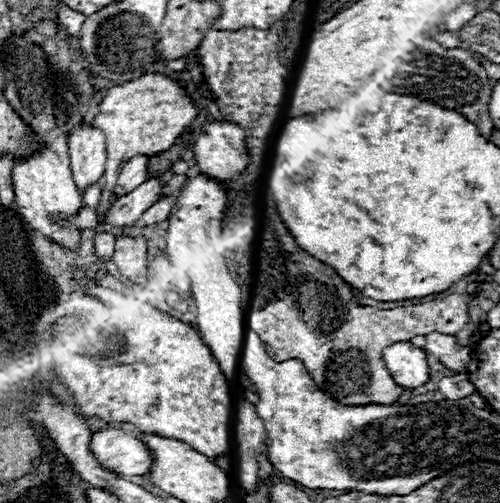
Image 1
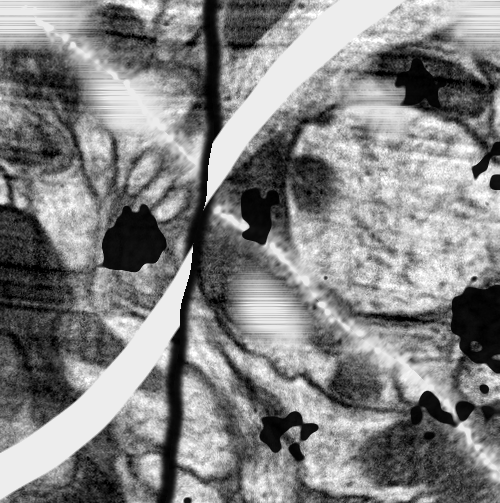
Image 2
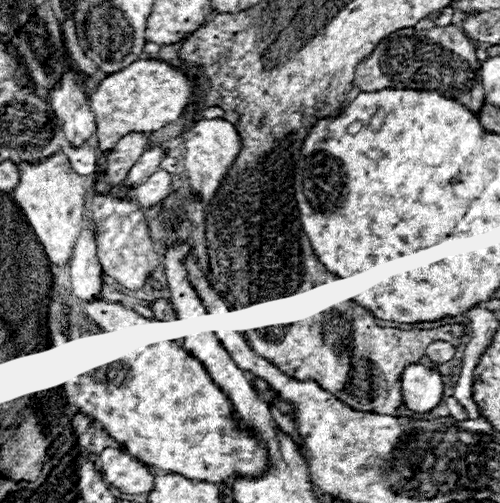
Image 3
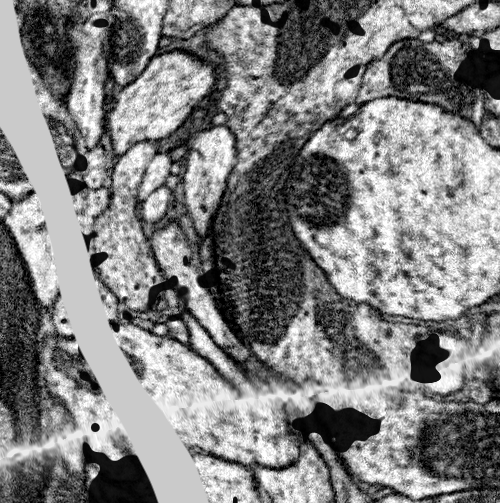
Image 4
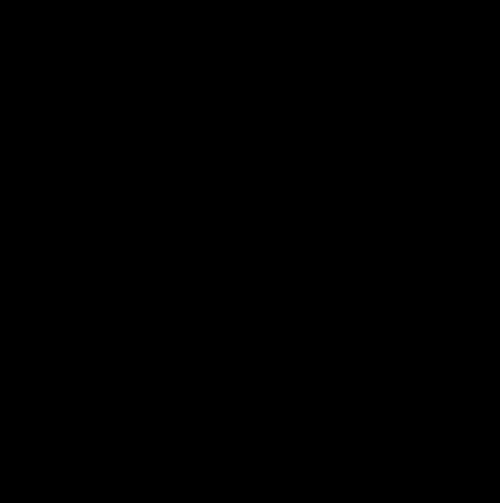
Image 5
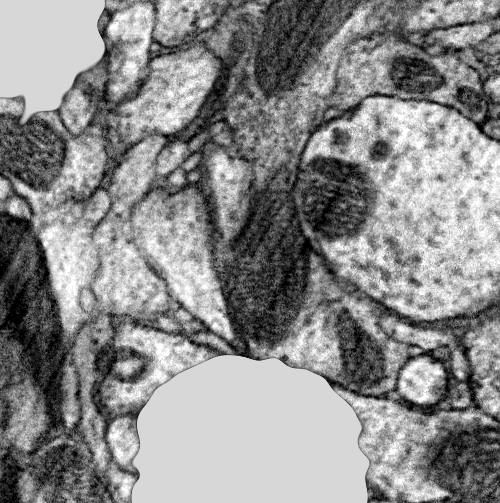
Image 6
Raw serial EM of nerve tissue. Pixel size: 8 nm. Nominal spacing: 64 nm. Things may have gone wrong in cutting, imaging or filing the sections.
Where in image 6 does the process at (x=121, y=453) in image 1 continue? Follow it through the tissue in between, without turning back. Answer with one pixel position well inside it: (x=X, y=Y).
(x=132, y=445)

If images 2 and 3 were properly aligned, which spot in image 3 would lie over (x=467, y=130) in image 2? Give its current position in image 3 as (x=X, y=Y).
(x=462, y=110)

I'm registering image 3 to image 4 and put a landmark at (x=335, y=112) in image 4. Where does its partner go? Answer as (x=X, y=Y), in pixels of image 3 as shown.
(x=328, y=108)

